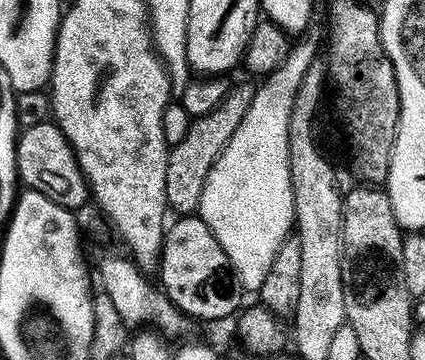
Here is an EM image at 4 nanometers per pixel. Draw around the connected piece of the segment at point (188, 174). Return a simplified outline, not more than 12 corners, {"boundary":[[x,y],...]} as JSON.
{"boundary":[[234,84],[190,120],[167,159],[166,206],[201,208],[203,183],[243,123],[254,86]]}

